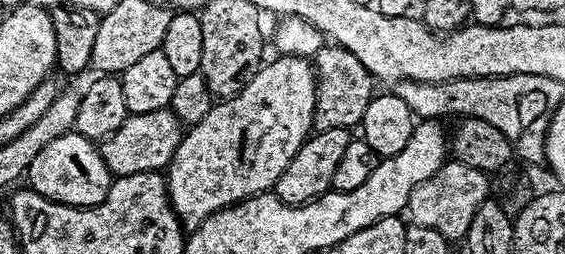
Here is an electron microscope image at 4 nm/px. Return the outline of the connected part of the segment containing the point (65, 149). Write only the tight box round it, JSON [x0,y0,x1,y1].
[26,131,114,207]

